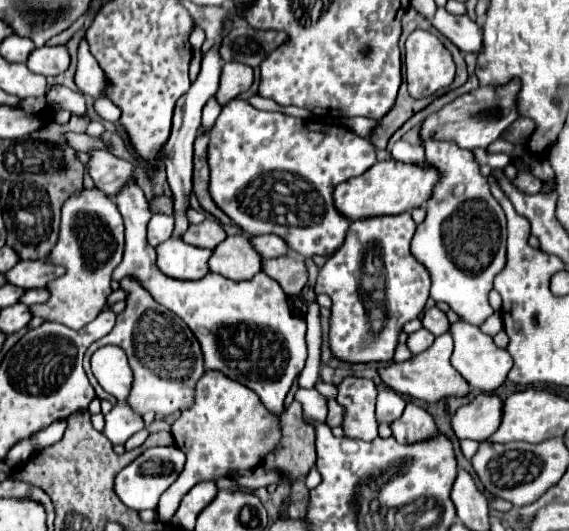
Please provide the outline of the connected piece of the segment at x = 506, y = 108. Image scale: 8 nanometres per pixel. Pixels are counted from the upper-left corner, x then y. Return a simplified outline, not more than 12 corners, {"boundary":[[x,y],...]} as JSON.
{"boundary":[[520,80],[478,86],[426,118],[422,140],[486,148],[516,118]]}

